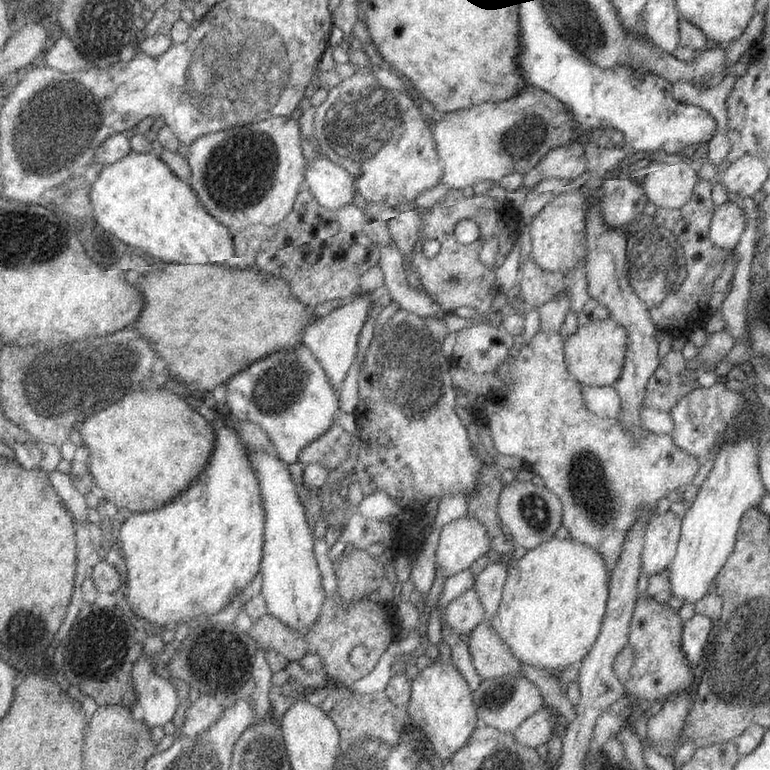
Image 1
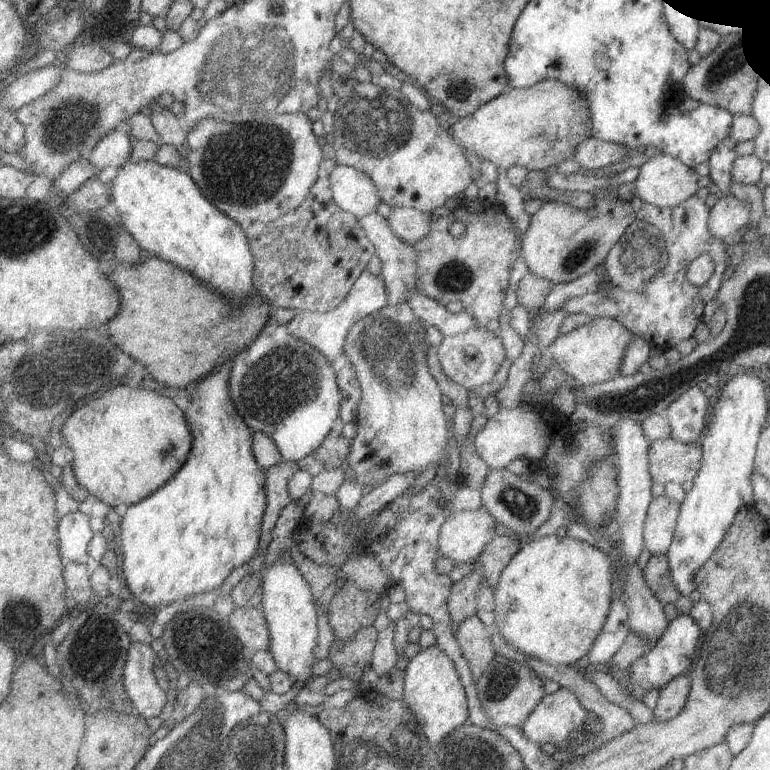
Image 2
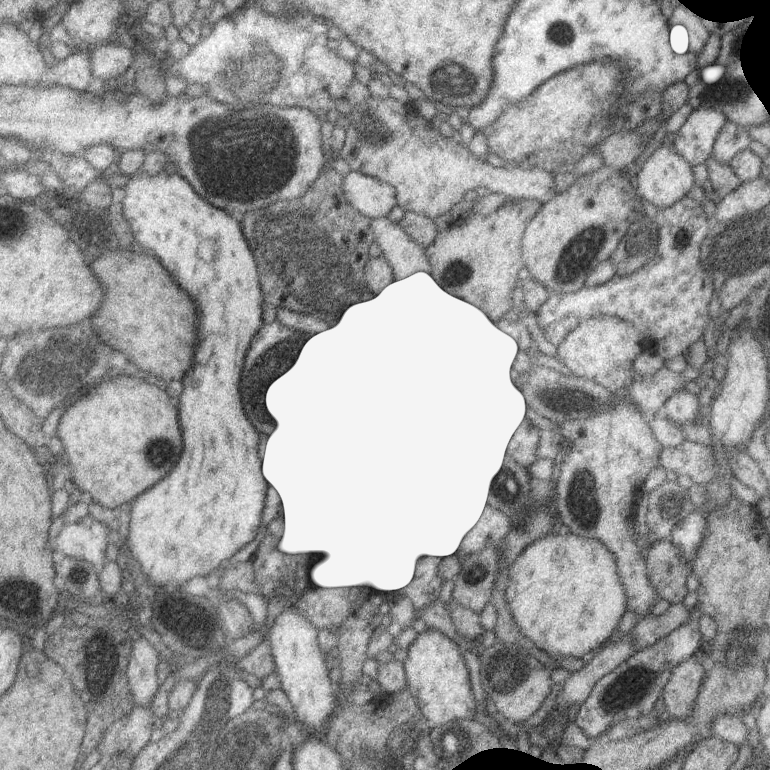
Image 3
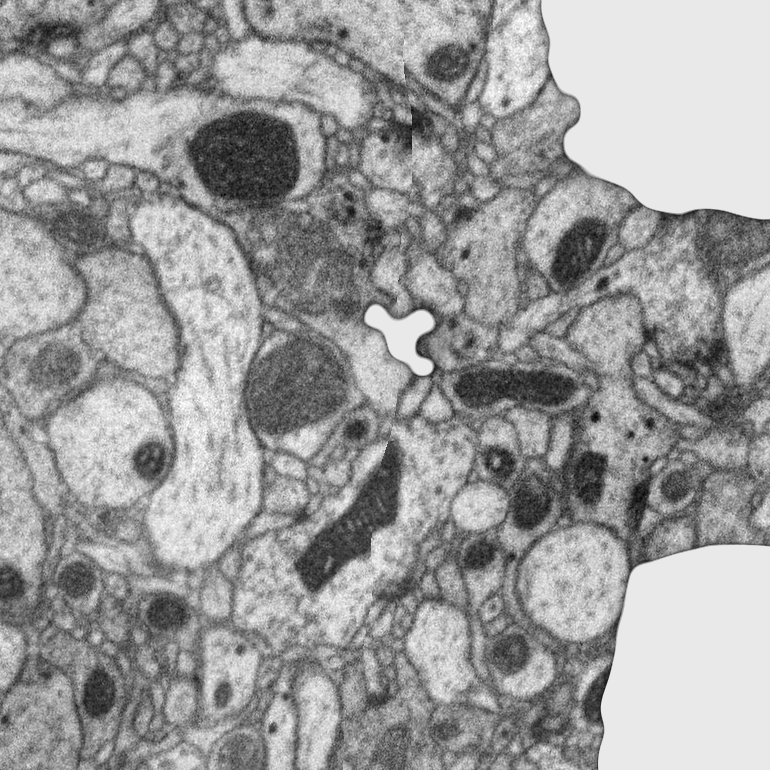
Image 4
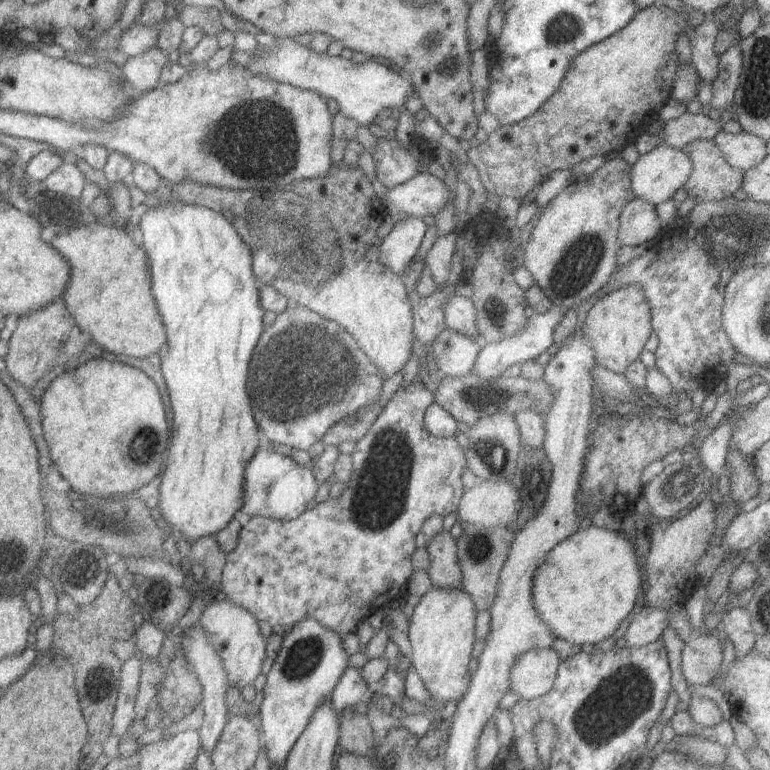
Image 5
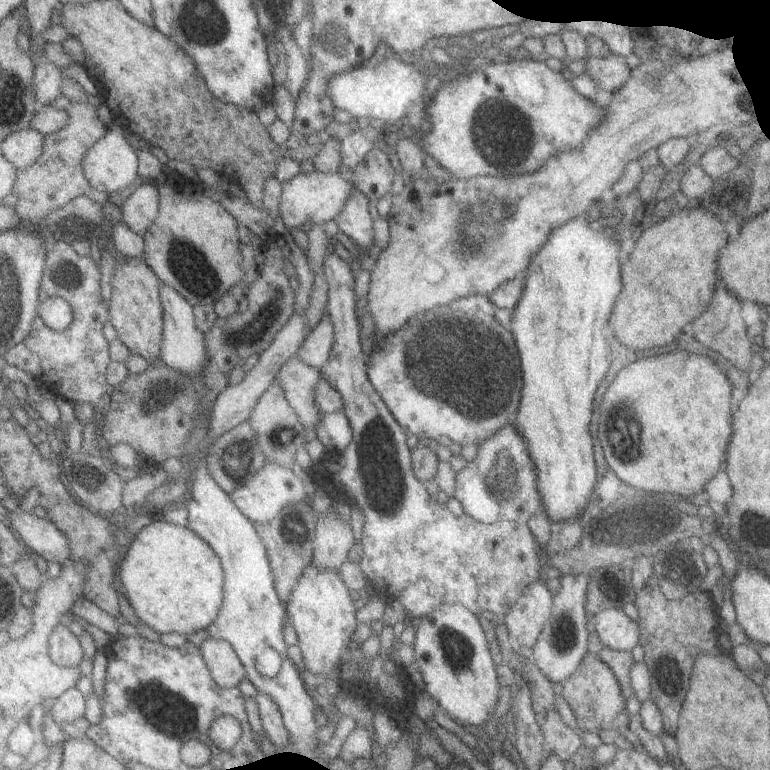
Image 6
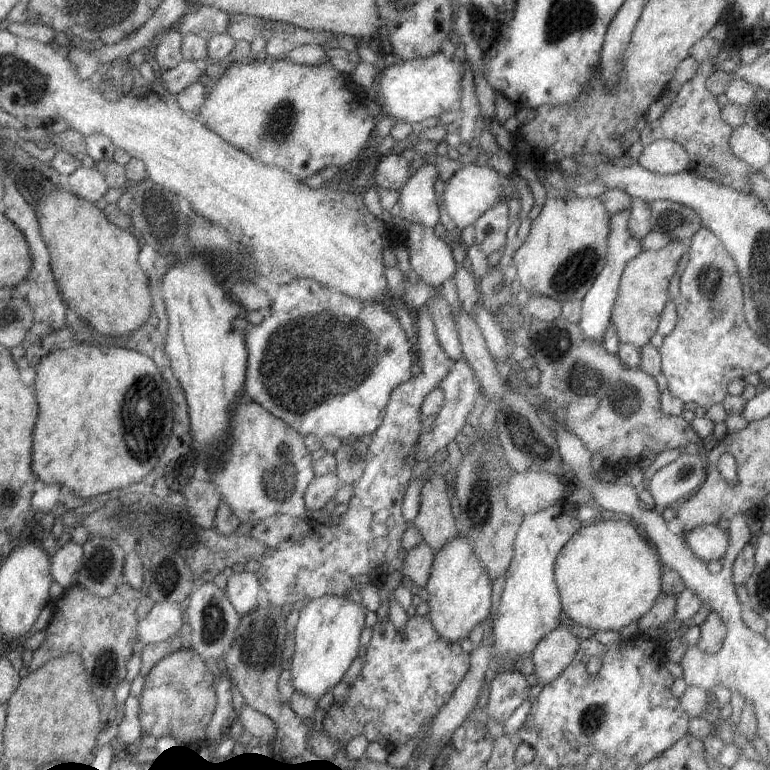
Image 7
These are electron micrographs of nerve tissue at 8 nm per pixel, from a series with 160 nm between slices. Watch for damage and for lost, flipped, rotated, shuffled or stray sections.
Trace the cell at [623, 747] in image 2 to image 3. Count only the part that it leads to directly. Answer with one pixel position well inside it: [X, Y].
[735, 564]

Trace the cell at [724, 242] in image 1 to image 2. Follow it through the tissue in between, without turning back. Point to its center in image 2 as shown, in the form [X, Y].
[727, 215]

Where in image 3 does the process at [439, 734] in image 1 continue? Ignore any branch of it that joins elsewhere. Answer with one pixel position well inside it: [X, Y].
[436, 673]

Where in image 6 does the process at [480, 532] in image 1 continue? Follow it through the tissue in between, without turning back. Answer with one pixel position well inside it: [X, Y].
[263, 497]

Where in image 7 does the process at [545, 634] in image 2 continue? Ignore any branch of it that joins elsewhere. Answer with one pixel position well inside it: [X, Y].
[610, 574]

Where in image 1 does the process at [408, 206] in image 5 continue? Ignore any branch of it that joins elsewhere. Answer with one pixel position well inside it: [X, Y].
[330, 185]

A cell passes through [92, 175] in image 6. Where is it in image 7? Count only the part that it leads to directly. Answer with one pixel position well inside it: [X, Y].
[665, 157]

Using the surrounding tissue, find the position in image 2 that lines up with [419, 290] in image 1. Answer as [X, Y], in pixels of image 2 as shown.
[410, 291]

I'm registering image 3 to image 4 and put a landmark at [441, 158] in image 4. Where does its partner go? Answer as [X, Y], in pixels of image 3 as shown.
[440, 167]

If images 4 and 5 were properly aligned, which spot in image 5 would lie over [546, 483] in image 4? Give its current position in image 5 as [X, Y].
[545, 492]

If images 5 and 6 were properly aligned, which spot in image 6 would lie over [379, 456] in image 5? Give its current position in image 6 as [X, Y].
[390, 456]

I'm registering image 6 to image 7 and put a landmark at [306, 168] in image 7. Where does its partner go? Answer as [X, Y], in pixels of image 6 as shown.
[463, 168]

